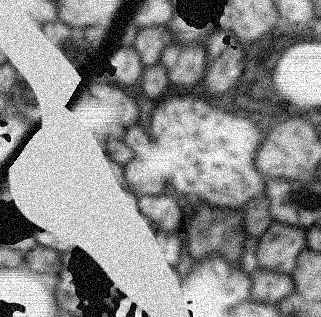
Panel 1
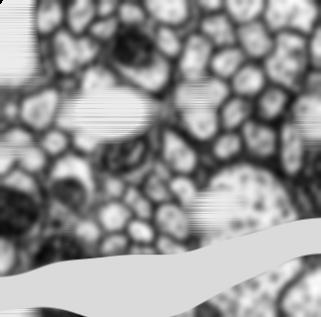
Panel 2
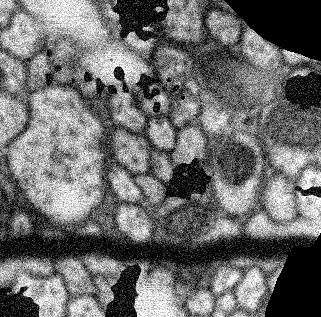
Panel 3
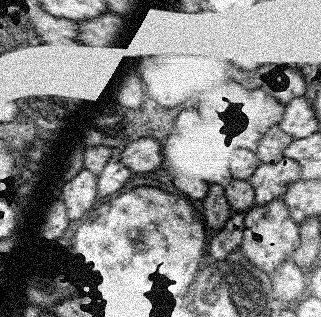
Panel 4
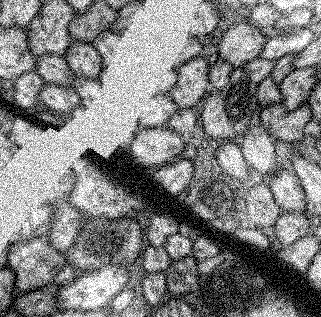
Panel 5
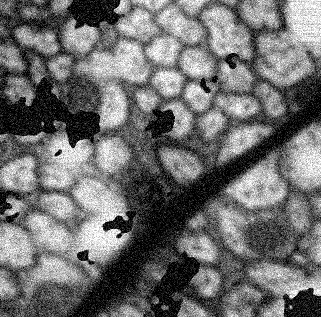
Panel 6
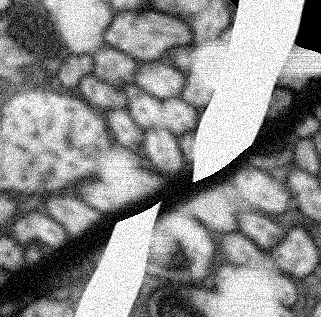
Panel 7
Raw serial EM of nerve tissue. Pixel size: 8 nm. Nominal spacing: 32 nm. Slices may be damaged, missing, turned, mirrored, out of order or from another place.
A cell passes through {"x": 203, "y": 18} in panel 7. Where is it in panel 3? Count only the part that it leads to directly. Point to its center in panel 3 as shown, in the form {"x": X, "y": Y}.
{"x": 42, "y": 300}

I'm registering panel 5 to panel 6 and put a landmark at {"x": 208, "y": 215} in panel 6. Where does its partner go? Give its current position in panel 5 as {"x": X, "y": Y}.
{"x": 145, "y": 230}

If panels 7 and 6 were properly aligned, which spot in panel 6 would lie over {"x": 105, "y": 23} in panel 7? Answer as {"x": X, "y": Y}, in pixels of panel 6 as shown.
{"x": 259, "y": 46}

